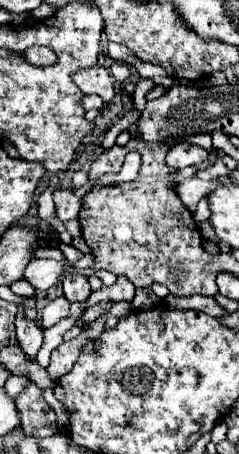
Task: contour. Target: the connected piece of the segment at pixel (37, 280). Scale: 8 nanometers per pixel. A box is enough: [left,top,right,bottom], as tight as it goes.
[24,259,70,291]

